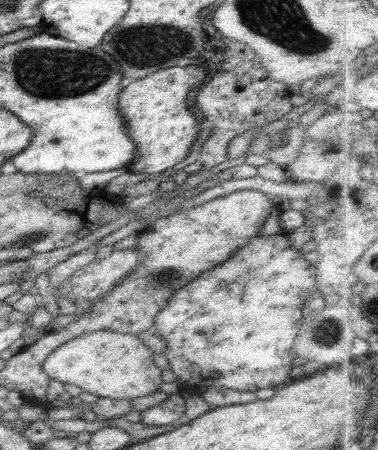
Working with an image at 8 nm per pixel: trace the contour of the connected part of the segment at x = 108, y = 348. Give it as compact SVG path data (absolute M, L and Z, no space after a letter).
M106 329L85 332L68 340L46 357L41 370L54 380L74 384L97 397L122 400L149 396L164 382L162 370L154 363L153 351L143 340L134 334Z

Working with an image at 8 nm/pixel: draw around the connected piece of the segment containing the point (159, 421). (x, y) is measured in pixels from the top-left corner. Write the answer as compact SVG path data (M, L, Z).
M172 393L168 398L158 405L152 404L142 414L142 423L148 426L164 426L165 424L177 425L182 423L185 418L184 398L180 393Z

